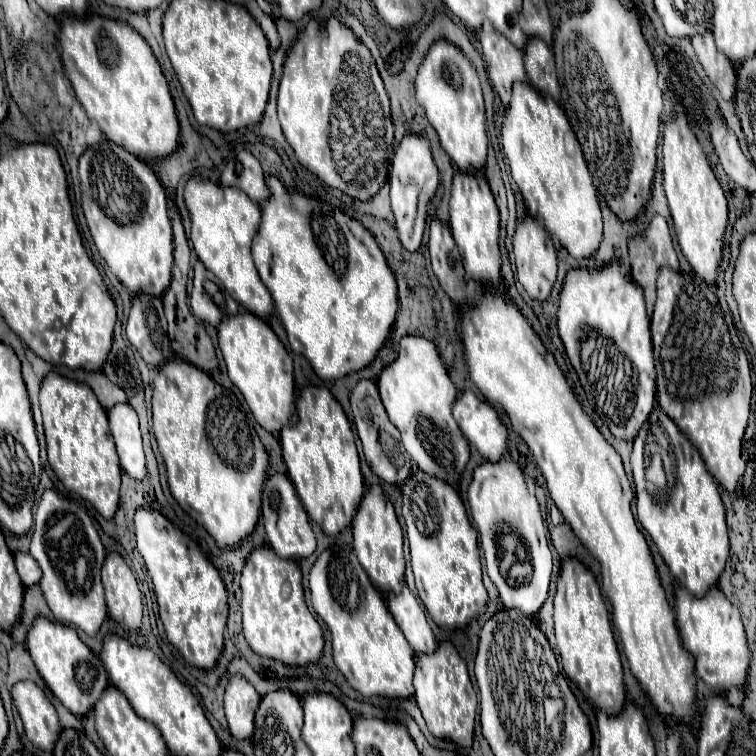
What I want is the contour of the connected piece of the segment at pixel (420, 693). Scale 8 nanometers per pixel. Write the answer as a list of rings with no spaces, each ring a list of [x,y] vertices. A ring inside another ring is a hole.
[[[452,641],[438,643],[432,655],[416,655],[416,673],[414,673],[414,699],[426,719],[426,725],[434,737],[452,739],[462,747],[472,745],[474,721],[476,721],[476,691],[470,683],[466,663],[458,655]]]

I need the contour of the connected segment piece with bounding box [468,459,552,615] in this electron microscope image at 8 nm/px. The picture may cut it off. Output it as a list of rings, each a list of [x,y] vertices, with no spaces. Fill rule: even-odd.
[[[500,459],[496,463],[486,461],[474,469],[472,483],[468,487],[468,503],[470,503],[472,523],[480,535],[480,547],[484,551],[488,571],[492,569],[488,575],[492,583],[496,585],[502,603],[506,607],[518,607],[526,615],[534,615],[546,601],[546,591],[548,591],[550,575],[552,575],[552,553],[548,547],[548,529],[544,525],[542,511],[534,495],[534,481],[512,459]],[[504,525],[510,525],[526,541],[528,553],[532,557],[532,567],[534,567],[532,579],[524,587],[510,587],[506,578],[500,575],[499,559],[496,557],[496,531]]]

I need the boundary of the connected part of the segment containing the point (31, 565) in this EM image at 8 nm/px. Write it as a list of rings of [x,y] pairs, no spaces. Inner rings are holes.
[[[18,551],[18,553],[14,553],[14,559],[16,559],[18,575],[20,575],[20,579],[22,579],[22,583],[24,583],[26,587],[30,587],[30,585],[34,585],[34,583],[40,581],[42,569],[40,569],[40,565],[36,563],[36,559],[34,559],[30,553]]]

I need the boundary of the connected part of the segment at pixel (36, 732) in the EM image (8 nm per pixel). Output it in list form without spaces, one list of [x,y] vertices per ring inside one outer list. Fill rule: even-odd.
[[[32,681],[16,683],[12,687],[14,705],[22,717],[26,737],[44,751],[52,751],[60,733],[58,713],[46,693]]]

